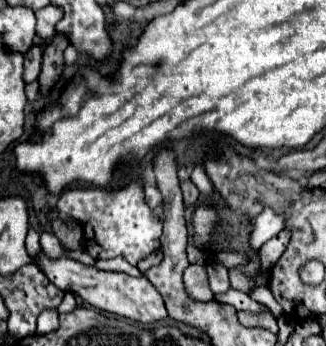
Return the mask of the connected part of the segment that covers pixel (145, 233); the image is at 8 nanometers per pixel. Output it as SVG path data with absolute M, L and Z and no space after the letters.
M131 182L119 192L105 192L103 188L69 188L59 196L57 208L63 216L73 216L83 226L85 252L95 260L123 256L137 266L139 260L159 250L163 224L143 200L141 182Z

